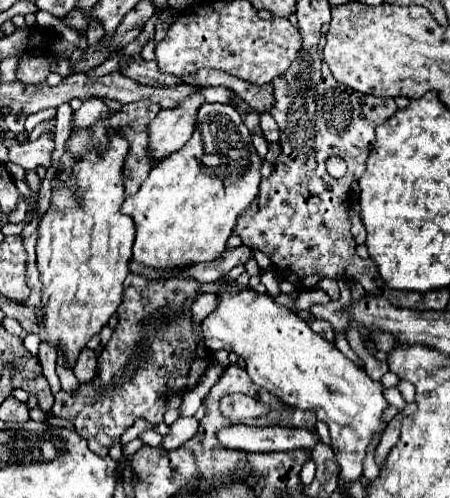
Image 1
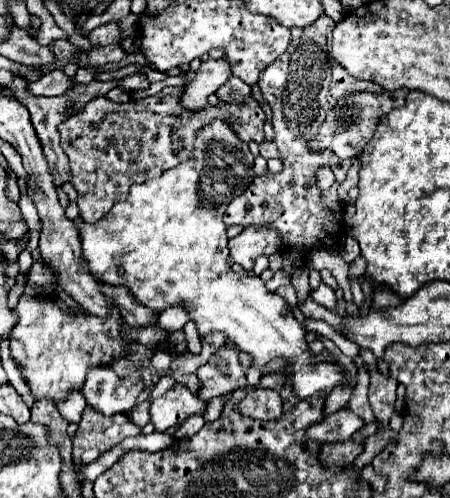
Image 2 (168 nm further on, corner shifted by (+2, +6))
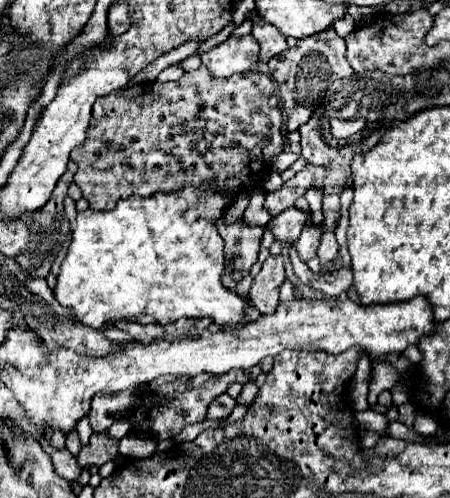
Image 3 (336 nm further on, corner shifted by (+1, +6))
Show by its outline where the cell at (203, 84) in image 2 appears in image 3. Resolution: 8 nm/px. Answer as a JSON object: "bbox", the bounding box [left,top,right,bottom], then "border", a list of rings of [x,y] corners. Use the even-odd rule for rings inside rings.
{"bbox":[203,34,259,76],"border":[[[251,34],[229,36],[219,46],[203,52],[203,64],[213,76],[231,76],[233,72],[247,72],[257,66],[259,44]]]}

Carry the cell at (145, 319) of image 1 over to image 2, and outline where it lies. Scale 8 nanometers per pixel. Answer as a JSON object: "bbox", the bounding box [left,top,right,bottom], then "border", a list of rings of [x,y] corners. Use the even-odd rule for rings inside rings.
{"bbox":[74,406,142,464],"border":[[[86,406],[74,436],[74,460],[90,464],[100,452],[106,452],[126,436],[138,436],[140,432],[142,428],[136,426],[128,414],[104,416],[92,406]]]}

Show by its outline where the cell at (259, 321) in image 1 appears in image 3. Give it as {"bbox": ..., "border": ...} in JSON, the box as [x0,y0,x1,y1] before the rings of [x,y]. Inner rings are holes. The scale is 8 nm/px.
{"bbox":[53,186,247,328],"border":[[[185,186],[183,190],[179,190],[177,194],[155,194],[151,198],[141,198],[141,196],[129,196],[121,202],[117,202],[117,206],[109,212],[95,212],[91,208],[87,208],[85,212],[77,214],[75,226],[73,226],[73,234],[71,234],[71,244],[67,250],[67,256],[61,264],[61,270],[57,274],[57,286],[53,288],[53,296],[55,300],[71,310],[71,318],[81,322],[83,326],[93,326],[93,328],[107,328],[119,320],[131,320],[137,324],[171,324],[179,318],[201,318],[201,316],[209,316],[215,324],[219,326],[241,326],[241,318],[243,318],[243,308],[247,306],[247,302],[235,294],[225,290],[225,286],[221,284],[221,276],[223,276],[223,240],[217,232],[217,228],[213,226],[213,218],[223,214],[223,208],[227,204],[229,196],[221,196],[221,192],[213,192],[213,188],[193,188],[193,186]]]}

